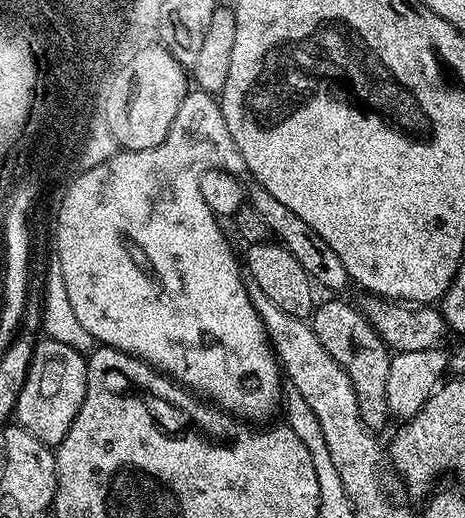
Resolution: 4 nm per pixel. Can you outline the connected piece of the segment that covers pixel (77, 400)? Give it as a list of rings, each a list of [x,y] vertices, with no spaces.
[[[48,338],[38,339],[26,381],[19,394],[16,423],[35,438],[39,438],[39,442],[50,446],[61,444],[63,438],[67,438],[67,430],[71,430],[71,422],[75,422],[75,414],[79,414],[79,406],[83,406],[86,382],[87,360],[82,352],[71,346],[63,346],[63,342]]]

